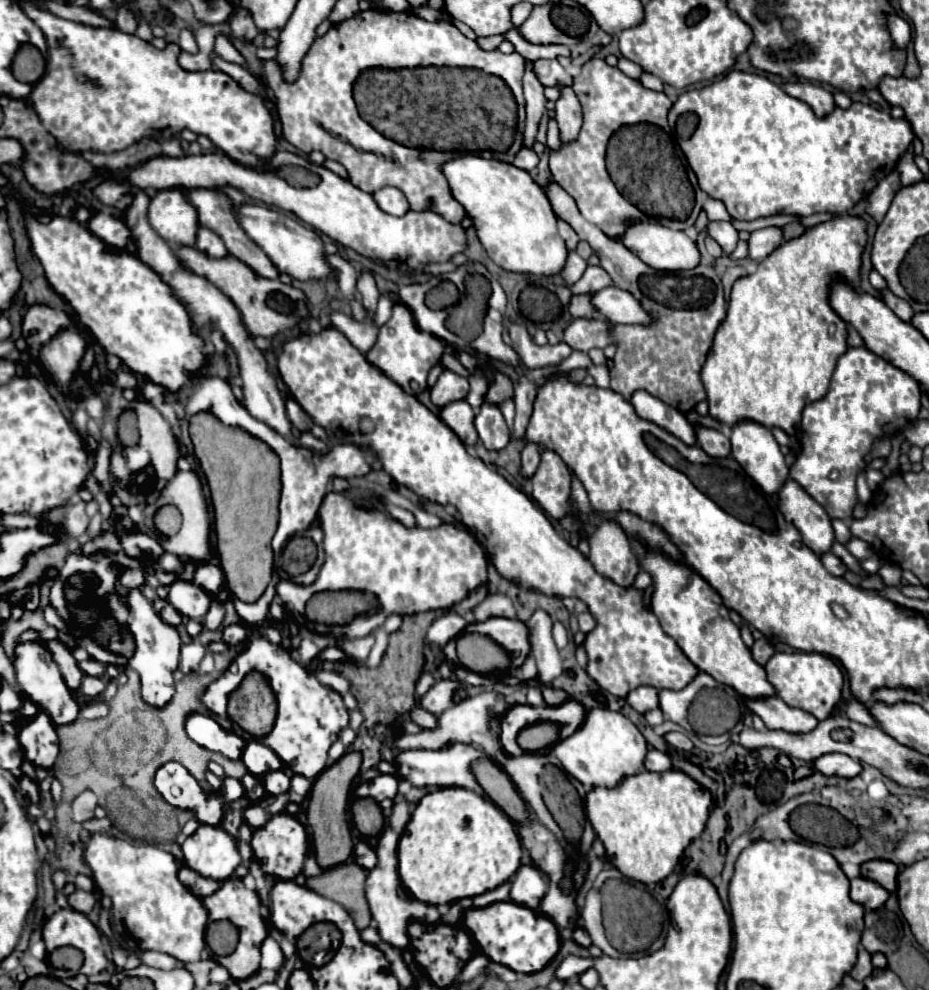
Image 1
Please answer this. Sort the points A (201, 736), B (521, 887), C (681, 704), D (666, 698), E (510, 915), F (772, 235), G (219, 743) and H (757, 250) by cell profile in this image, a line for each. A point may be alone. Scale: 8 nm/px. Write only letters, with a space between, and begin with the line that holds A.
A G
B
C D
E
F H

